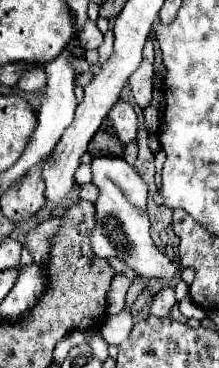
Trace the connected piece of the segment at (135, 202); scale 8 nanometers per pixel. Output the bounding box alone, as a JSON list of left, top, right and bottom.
[91,156,179,282]

